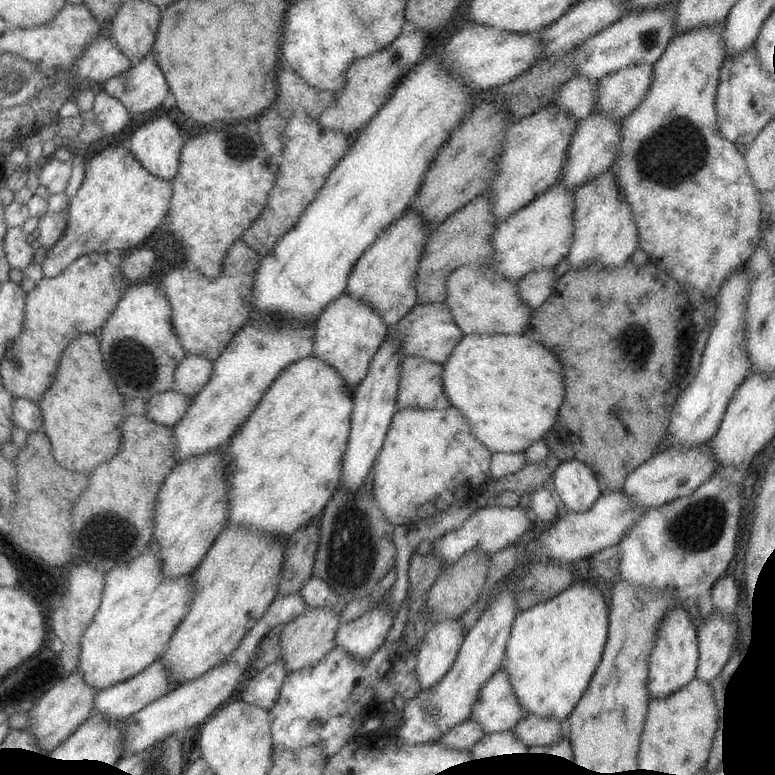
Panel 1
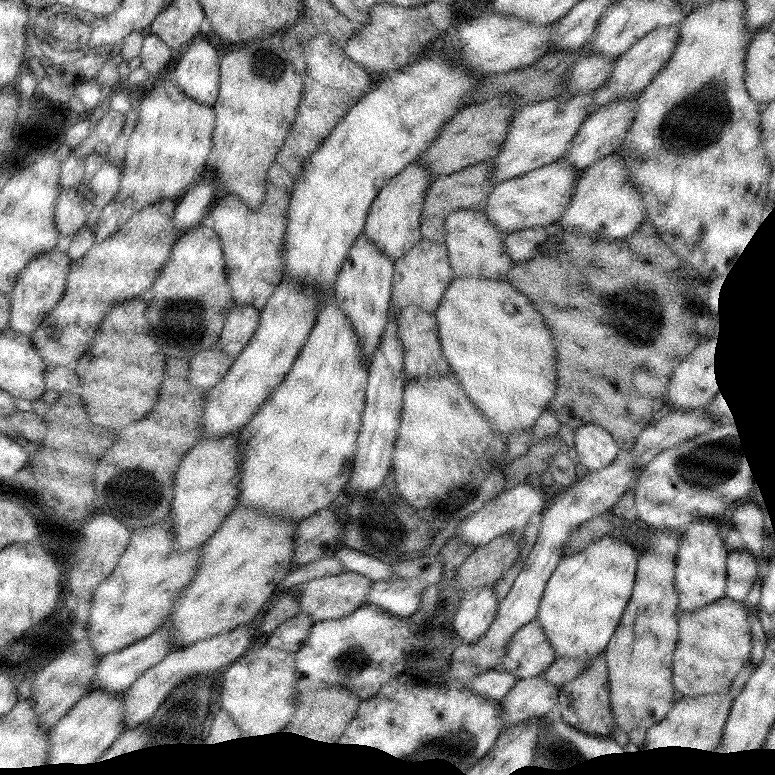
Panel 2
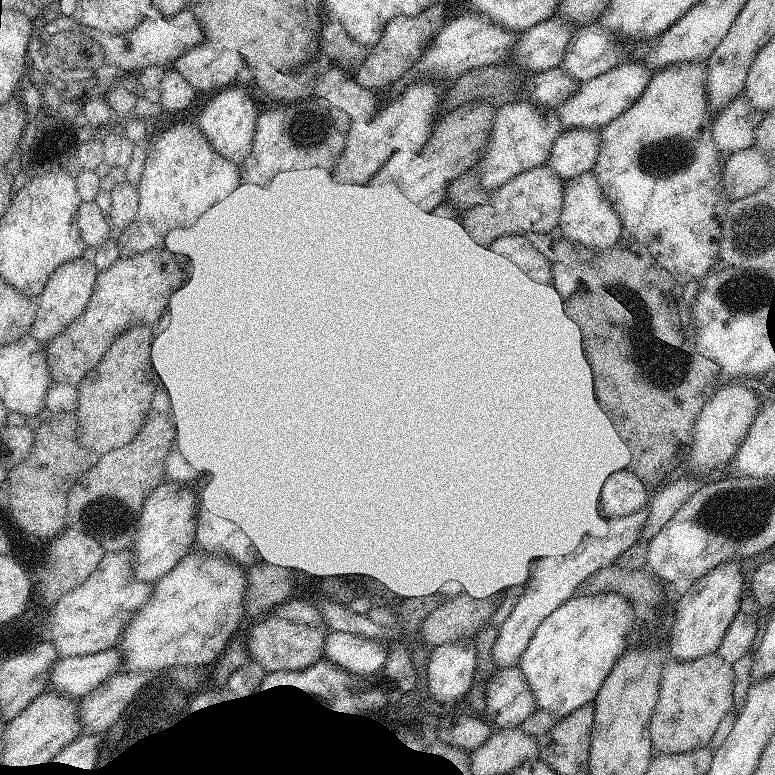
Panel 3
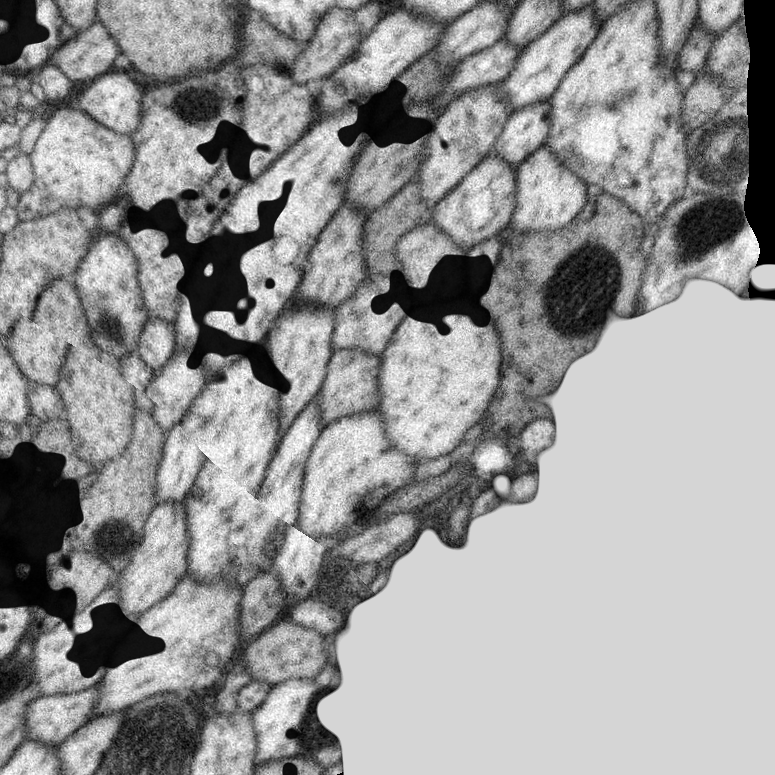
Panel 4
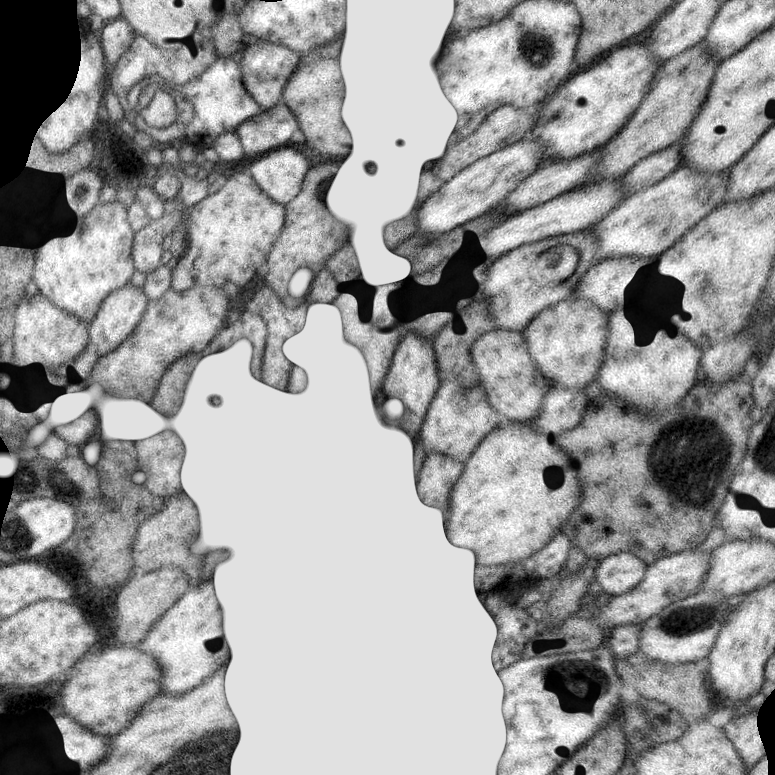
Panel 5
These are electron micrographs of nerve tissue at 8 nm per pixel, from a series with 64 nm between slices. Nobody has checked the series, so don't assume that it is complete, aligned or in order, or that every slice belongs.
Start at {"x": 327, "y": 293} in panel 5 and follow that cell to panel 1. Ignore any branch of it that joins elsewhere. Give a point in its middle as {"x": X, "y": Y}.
{"x": 209, "y": 307}

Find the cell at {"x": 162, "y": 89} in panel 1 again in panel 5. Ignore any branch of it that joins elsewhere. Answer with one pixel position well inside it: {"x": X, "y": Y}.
{"x": 272, "y": 129}

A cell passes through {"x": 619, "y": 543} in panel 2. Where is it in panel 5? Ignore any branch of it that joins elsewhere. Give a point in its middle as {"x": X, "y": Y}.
{"x": 527, "y": 712}

